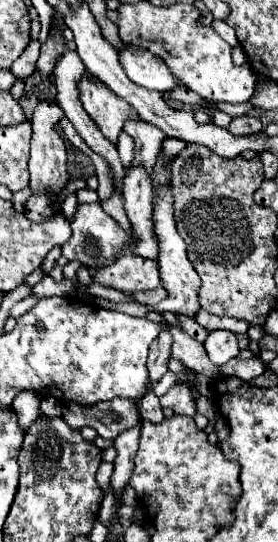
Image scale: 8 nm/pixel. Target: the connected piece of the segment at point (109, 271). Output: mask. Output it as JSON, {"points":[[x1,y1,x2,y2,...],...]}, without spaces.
{"points":[[127,253,117,259,117,263,99,269,93,275,93,281,105,287,113,287,117,291,149,291,161,285,159,265,153,259,135,257]]}

